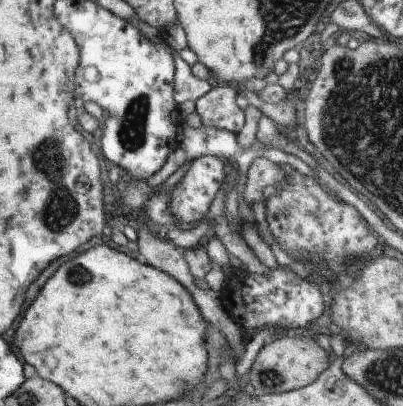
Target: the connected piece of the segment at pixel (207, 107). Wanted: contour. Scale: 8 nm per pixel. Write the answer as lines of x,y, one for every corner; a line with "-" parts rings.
215,84
203,96
194,100
194,112
199,115
203,127
223,129
236,135
244,125
244,111
235,104
236,93
228,84

